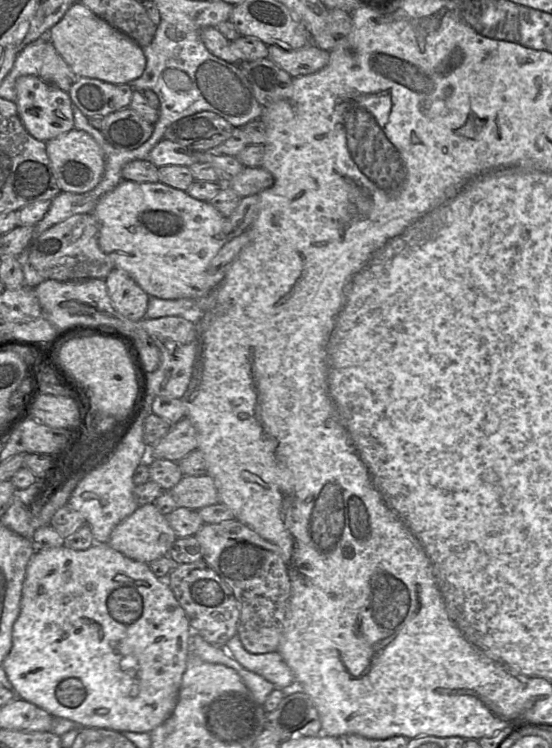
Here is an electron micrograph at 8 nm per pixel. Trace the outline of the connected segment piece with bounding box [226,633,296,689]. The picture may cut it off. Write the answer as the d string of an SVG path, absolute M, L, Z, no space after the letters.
M238 633L228 640L226 646L230 649L228 653L243 667L259 674L276 688L286 688L296 681L293 671L278 651L250 653L243 646Z

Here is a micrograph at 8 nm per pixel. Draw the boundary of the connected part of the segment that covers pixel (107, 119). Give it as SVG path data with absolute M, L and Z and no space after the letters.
M126 107L105 116L100 131L114 148L133 150L150 138L153 126L133 109Z

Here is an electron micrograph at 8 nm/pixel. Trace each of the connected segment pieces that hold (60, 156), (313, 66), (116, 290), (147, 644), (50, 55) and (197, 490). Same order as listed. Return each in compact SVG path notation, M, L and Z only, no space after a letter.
M73 128L46 141L46 151L61 191L76 194L91 191L100 182L104 174L103 150L96 140L84 130Z
M314 44L295 50L285 50L277 45L269 45L268 58L292 78L315 73L325 67L330 59L327 50Z
M114 268L105 278L105 283L118 313L131 321L145 317L149 295L124 270Z
M93 544L83 551L72 550L64 545L35 549L26 568L20 613L12 629L12 647L1 665L14 687L15 695L45 709L53 717L62 717L84 727L119 732L150 732L166 721L176 707L182 677L187 668L192 633L185 610L175 598L166 580L157 578L149 564L132 560L107 544Z
M48 40L43 56L39 77L65 92L69 92L77 76Z
M209 475L183 476L177 485L169 490L178 507L199 510L219 503L218 491Z

